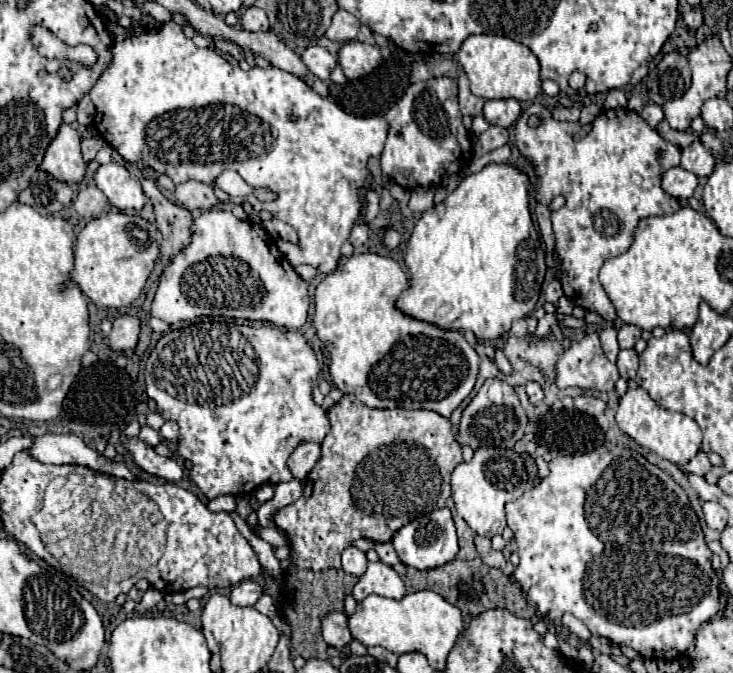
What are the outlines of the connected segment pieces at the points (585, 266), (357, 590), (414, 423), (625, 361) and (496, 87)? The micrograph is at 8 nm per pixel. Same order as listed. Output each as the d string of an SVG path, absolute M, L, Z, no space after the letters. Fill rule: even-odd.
M532 103L530 107L526 107L514 125L516 147L530 161L534 169L538 203L550 205L550 201L556 195L562 195L566 199L566 205L562 209L552 211L552 229L554 229L554 239L556 239L556 251L560 257L560 269L562 269L560 281L562 281L564 295L574 305L584 307L586 311L594 311L604 321L612 323L616 319L616 309L598 281L598 269L602 267L606 259L616 257L630 247L634 227L642 217L670 215L680 209L678 199L670 197L660 187L662 173L666 173L666 169L680 165L680 147L662 139L656 129L652 129L638 113L630 109L604 111L594 119L592 131L586 137L576 141L574 135L576 135L574 123L554 121L550 111L542 107L540 103ZM658 149L664 151L664 157L656 155Z
M368 561L368 569L354 585L352 595L356 597L356 601L360 601L370 593L390 599L400 599L406 593L406 589L400 575L390 565L386 565L384 561L376 561L376 563Z
M344 395L330 411L330 431L322 441L322 457L310 471L302 497L280 509L274 517L292 547L292 561L300 569L328 571L340 569L340 553L354 539L368 537L372 541L390 541L392 535L416 519L446 505L450 497L450 475L462 461L462 445L458 445L450 419L428 409L370 409L354 395Z
M622 349L618 353L618 371L620 371L620 377L624 379L634 379L636 377L636 369L638 369L638 353L634 349Z
M470 35L458 53L458 63L468 75L470 89L476 97L482 99L516 99L516 101L532 101L540 91L540 65L532 51L512 41L510 37L500 35Z

